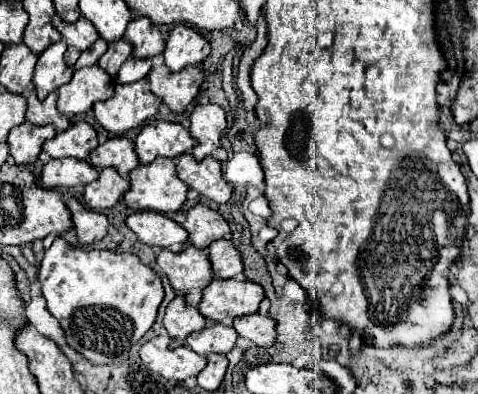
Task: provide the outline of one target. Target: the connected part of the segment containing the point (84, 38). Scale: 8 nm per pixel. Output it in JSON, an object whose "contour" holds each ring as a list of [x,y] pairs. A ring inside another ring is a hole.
{"contour":[[[59,16],[53,18],[53,26],[61,32],[65,44],[67,44],[67,52],[65,52],[65,64],[71,68],[79,54],[87,48],[93,46],[93,42],[99,38],[95,26],[87,20],[87,18],[79,18],[77,22],[63,22]]]}

